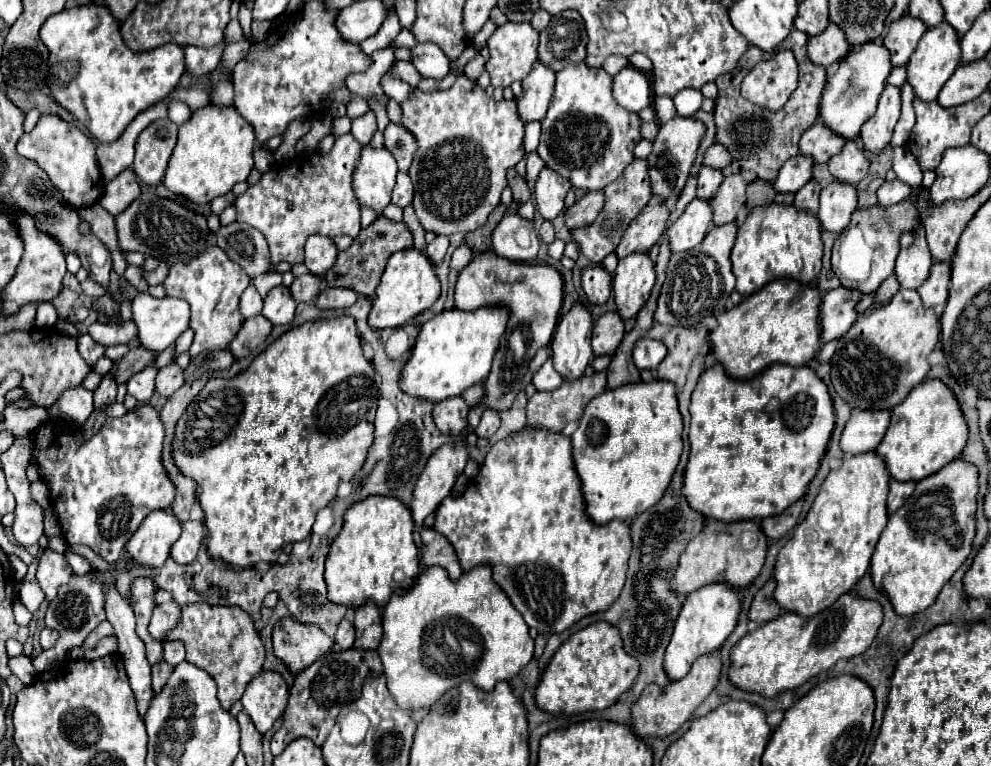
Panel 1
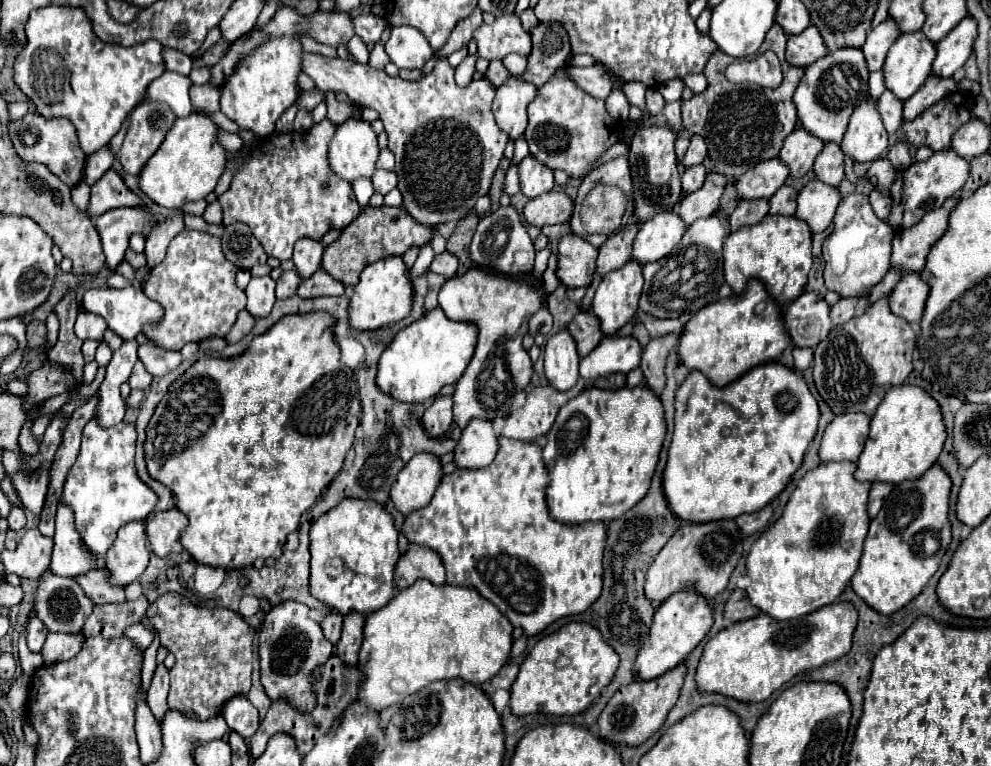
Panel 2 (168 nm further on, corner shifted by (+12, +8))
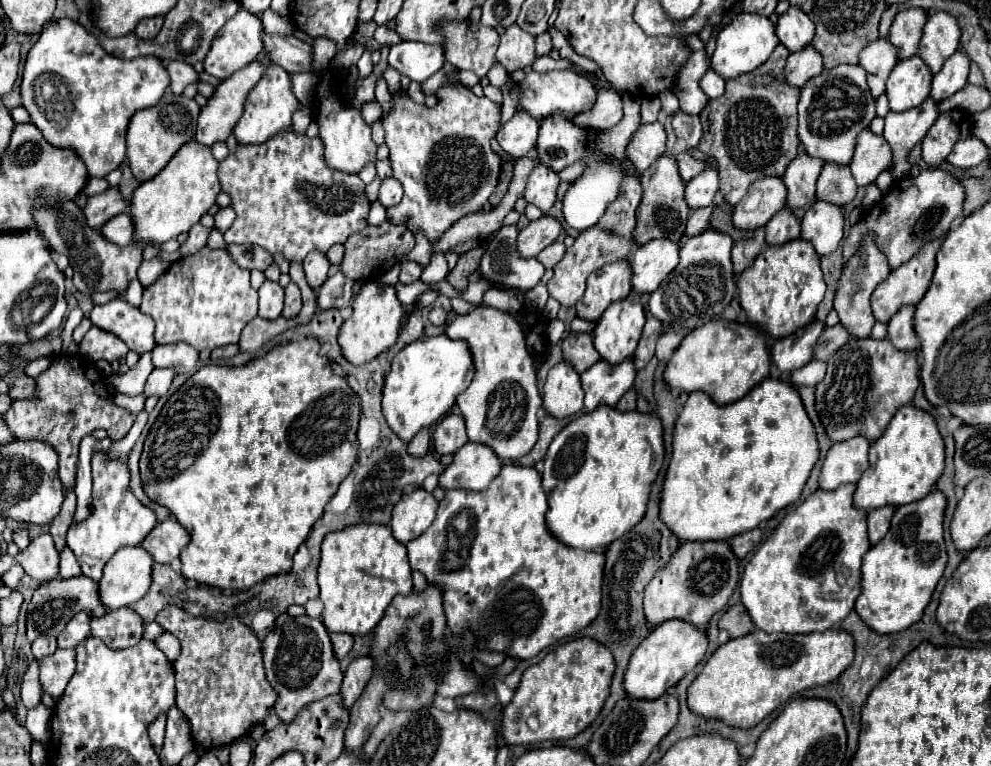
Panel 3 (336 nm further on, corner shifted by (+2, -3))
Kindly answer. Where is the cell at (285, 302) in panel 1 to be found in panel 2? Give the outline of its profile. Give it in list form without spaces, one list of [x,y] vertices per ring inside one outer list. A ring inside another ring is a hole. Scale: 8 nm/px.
[[[269,275],[251,277],[245,293],[247,293],[247,311],[253,317],[267,317],[267,313],[271,313],[275,303],[275,281]]]

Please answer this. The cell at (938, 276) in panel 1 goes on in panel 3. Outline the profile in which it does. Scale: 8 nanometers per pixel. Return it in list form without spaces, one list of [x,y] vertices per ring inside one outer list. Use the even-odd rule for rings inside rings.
[[[905,306],[905,308],[899,308],[889,320],[887,336],[891,338],[895,348],[905,348],[905,350],[919,348],[917,334],[913,332],[913,312],[915,312],[915,306]]]

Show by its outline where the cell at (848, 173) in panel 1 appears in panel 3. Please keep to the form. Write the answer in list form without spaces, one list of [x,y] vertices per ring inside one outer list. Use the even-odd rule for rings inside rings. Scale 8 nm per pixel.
[[[825,164],[817,180],[817,198],[845,206],[857,194],[857,184],[847,164]]]

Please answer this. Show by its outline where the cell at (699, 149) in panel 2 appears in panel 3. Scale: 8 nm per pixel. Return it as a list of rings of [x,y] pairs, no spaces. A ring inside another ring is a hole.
[[[677,154],[677,164],[679,164],[679,172],[681,172],[681,178],[685,182],[689,182],[691,178],[695,178],[697,174],[703,172],[703,168],[707,168],[707,160],[697,160],[693,158],[691,154]]]

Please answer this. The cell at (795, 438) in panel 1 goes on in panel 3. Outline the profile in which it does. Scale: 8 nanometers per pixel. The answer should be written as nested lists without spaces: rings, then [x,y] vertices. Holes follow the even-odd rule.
[[[767,378],[747,392],[745,398],[725,406],[715,404],[705,392],[691,392],[675,422],[673,458],[661,494],[661,520],[681,540],[729,540],[757,528],[793,504],[801,496],[817,460],[817,432],[793,384]]]

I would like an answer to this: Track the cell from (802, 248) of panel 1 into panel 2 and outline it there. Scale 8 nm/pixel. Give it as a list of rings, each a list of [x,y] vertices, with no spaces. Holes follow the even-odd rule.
[[[765,215],[757,225],[741,227],[727,237],[723,261],[725,281],[731,285],[733,293],[739,295],[749,279],[759,279],[767,293],[785,307],[805,291],[811,269],[811,229],[797,217]]]

